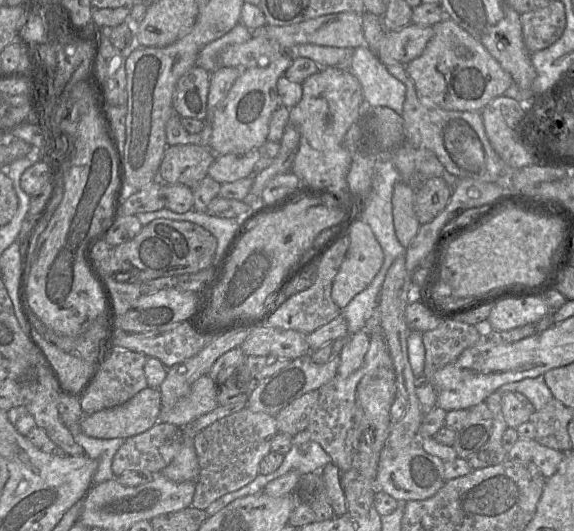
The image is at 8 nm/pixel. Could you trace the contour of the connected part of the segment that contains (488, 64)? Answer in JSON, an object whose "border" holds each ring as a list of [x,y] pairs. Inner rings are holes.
{"border":[[[450,18],[433,26],[434,34],[423,53],[409,62],[406,72],[425,104],[448,111],[479,111],[514,85],[512,76],[481,42]]]}

